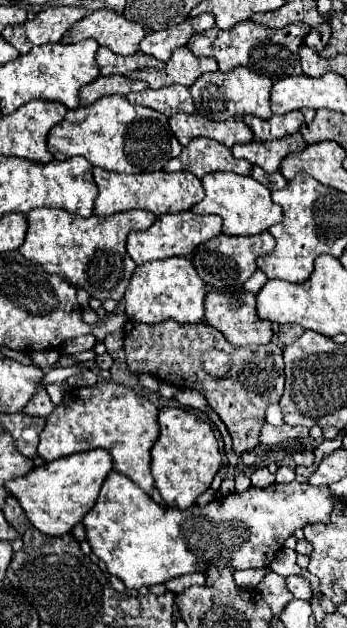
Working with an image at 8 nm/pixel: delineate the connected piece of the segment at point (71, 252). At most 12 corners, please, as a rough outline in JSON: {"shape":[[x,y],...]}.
{"shape":[[128,211],[26,215],[18,249],[100,301],[124,297],[136,263],[130,231],[156,217]]}

